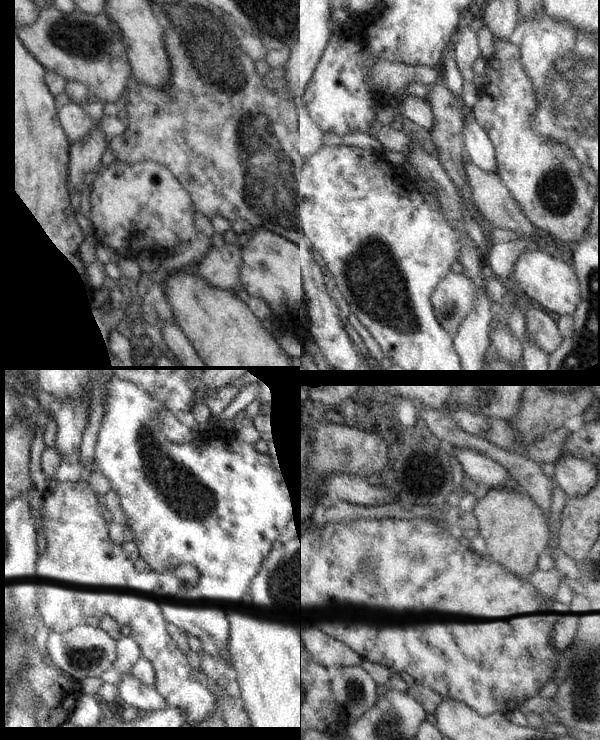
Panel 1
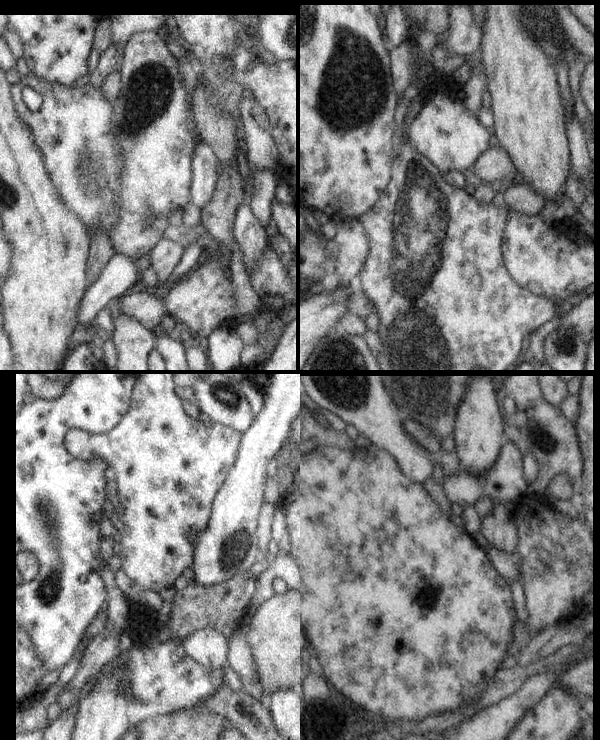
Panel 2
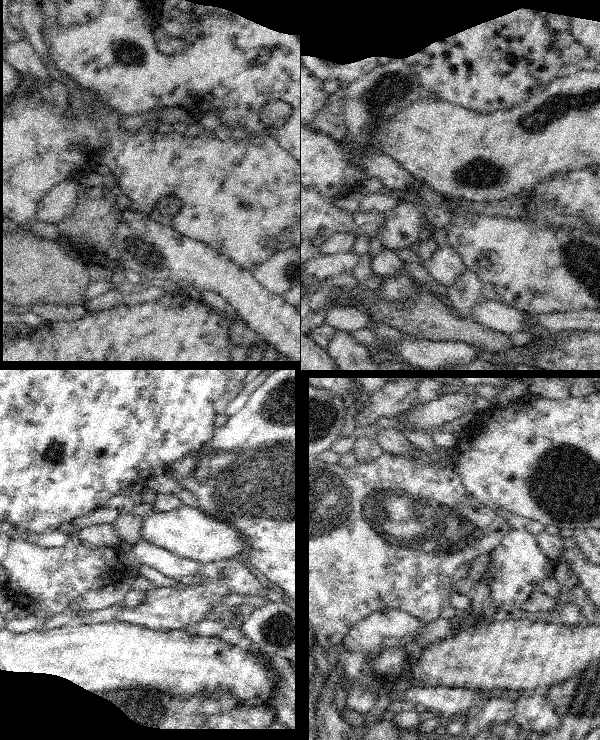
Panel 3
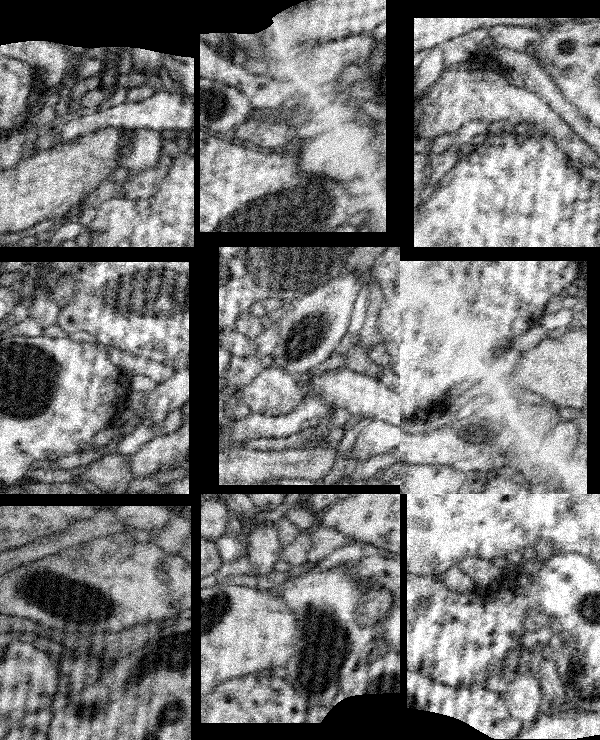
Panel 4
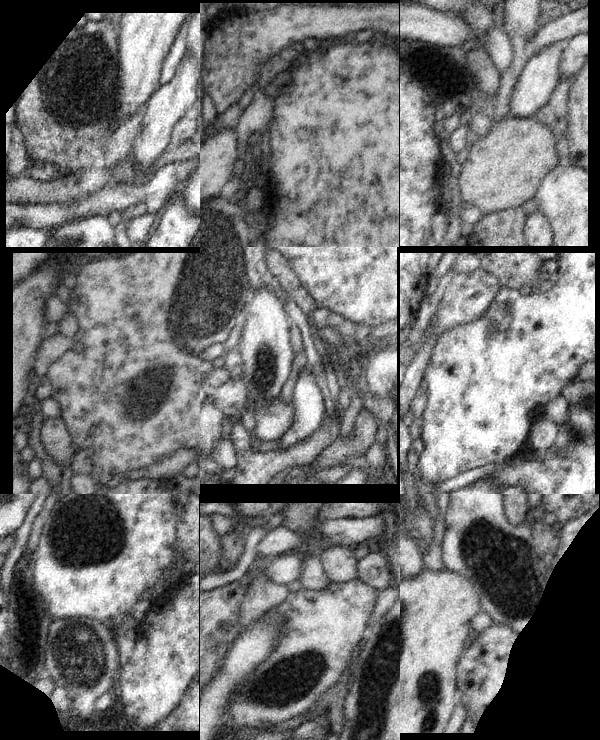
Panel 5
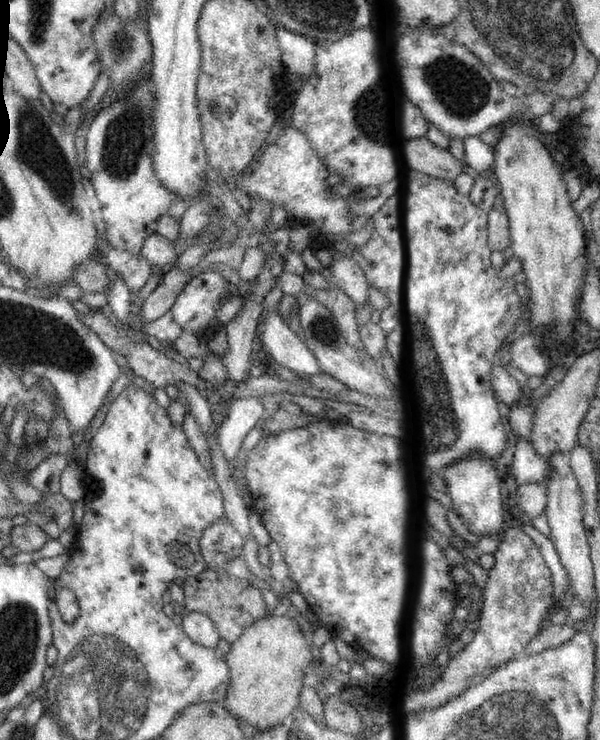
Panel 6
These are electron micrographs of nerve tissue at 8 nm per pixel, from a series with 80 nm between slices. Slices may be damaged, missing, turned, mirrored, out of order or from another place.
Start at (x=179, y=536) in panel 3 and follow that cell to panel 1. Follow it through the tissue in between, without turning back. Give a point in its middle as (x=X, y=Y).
(x=143, y=39)

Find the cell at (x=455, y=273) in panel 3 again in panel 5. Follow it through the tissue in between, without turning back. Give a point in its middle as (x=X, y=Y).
(x=341, y=564)

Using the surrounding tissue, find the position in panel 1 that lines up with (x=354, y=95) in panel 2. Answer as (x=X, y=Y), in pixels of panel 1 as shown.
(x=366, y=268)

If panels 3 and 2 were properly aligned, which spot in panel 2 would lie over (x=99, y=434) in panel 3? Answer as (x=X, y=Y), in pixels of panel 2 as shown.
(x=401, y=555)

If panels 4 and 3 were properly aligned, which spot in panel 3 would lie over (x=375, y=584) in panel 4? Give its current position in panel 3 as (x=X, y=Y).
(x=313, y=143)

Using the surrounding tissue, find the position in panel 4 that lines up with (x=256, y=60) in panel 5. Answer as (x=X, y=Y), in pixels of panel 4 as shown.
(x=483, y=119)

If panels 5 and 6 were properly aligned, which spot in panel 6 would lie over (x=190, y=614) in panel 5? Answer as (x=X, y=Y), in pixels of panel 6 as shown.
(x=245, y=104)

